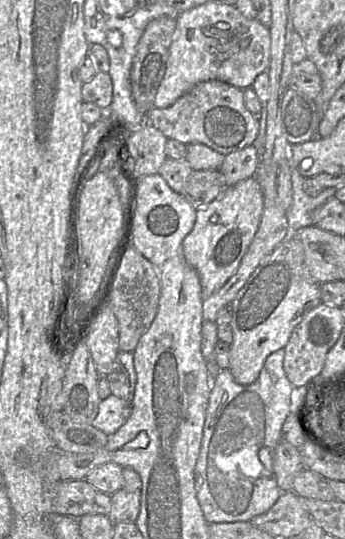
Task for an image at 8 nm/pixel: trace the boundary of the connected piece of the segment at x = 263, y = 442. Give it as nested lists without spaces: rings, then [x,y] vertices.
[[[284,348],[270,354],[253,383],[237,383],[230,370],[220,370],[214,381],[206,411],[200,454],[194,470],[197,499],[206,521],[211,523],[249,522],[268,512],[282,494],[273,469],[274,451],[282,438],[282,426],[293,413],[293,385],[284,370]]]

